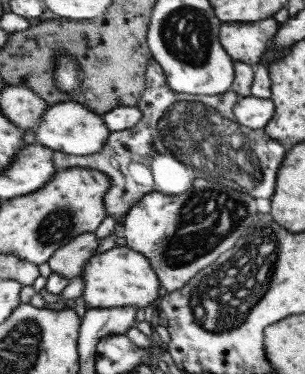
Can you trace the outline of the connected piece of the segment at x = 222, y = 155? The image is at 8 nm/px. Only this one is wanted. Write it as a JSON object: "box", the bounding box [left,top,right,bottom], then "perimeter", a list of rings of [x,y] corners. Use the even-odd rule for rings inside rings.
{"box":[55,59,284,226],"perimeter":[[[154,59],[147,62],[146,89],[135,108],[142,113],[142,118],[125,130],[112,132],[104,150],[96,154],[76,156],[64,152],[55,152],[55,167],[58,171],[67,171],[72,167],[96,169],[108,173],[111,178],[111,190],[105,196],[106,215],[119,219],[123,226],[128,210],[139,201],[143,194],[157,192],[165,195],[177,195],[188,190],[195,178],[219,178],[226,187],[242,191],[252,198],[270,198],[275,187],[275,176],[284,150],[280,143],[268,139],[264,130],[249,129],[237,124],[233,118],[232,106],[238,97],[233,91],[214,96],[198,96],[176,93],[168,87],[162,67]]]}

